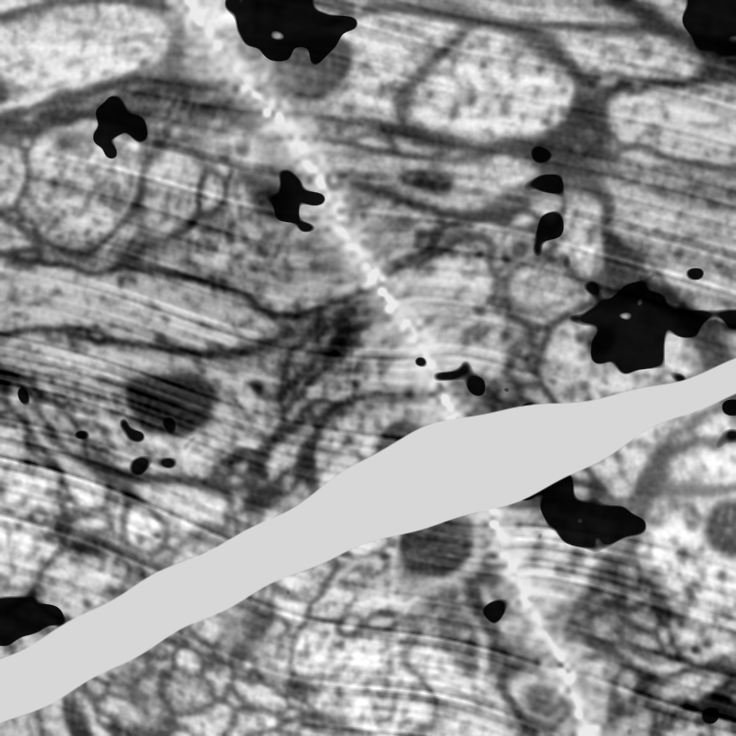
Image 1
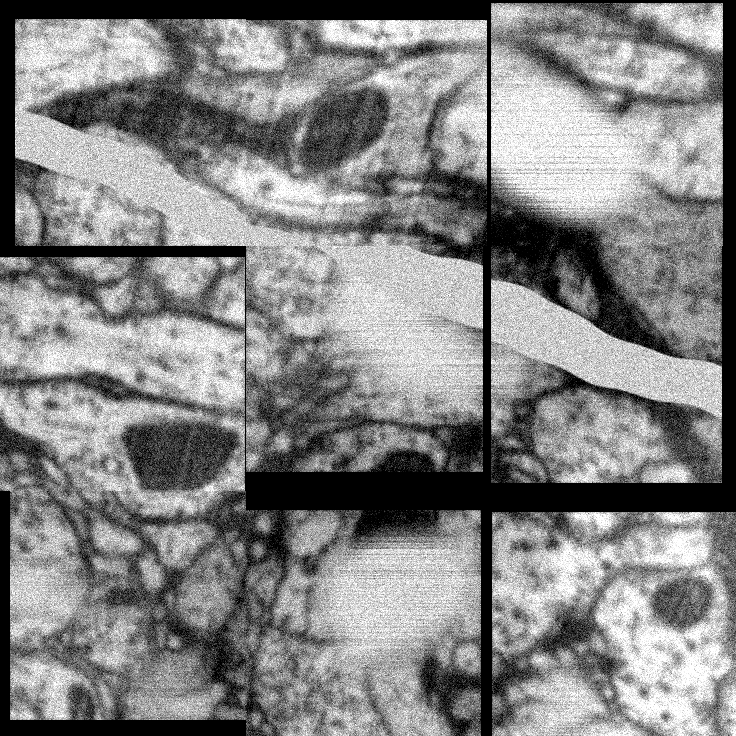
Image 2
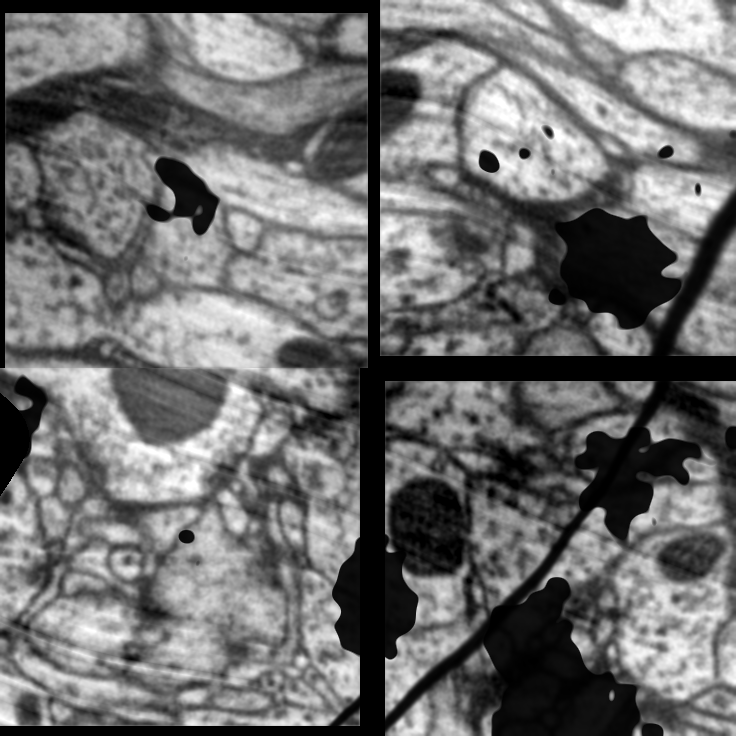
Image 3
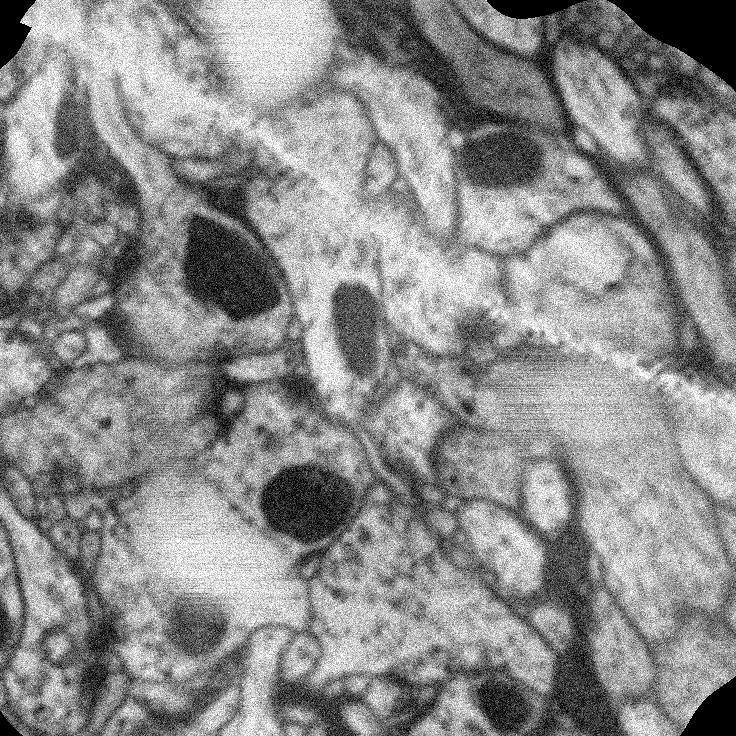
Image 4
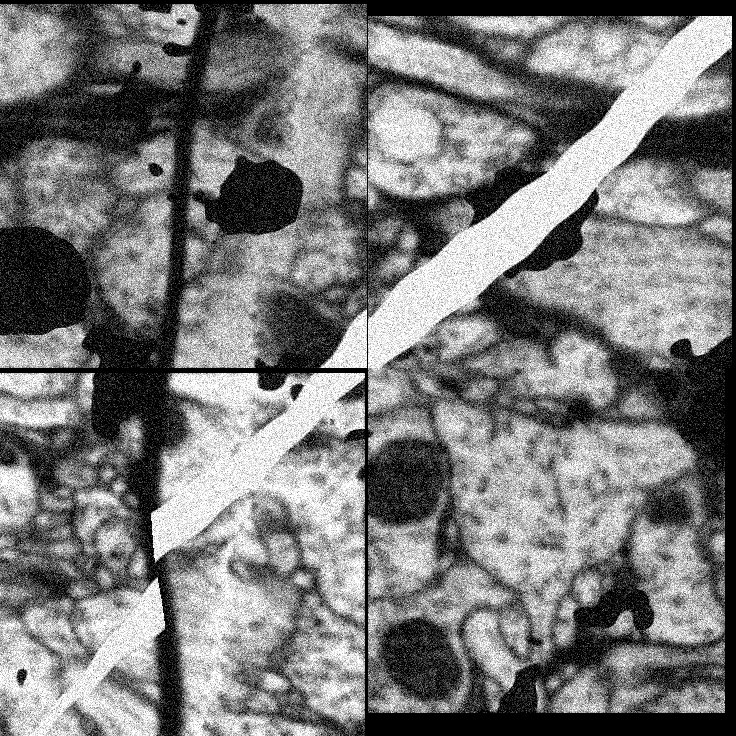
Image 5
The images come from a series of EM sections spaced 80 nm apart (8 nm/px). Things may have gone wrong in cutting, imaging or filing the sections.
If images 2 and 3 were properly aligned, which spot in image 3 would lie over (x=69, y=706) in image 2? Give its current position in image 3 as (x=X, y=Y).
(x=11, y=708)

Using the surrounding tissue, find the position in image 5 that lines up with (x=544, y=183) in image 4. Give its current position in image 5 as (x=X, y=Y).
(x=332, y=85)

